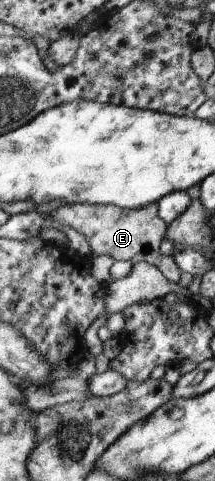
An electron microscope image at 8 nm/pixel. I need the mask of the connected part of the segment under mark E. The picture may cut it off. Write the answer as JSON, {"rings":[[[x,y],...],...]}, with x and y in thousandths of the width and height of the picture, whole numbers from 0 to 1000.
{"rings":[[[344,422],[288,426],[223,445],[247,459],[316,470],[391,491],[419,514],[423,532],[502,528],[521,541],[586,541],[609,549],[670,543],[716,551],[781,586],[823,588],[837,568],[795,532],[744,528],[744,501],[763,497],[777,466],[744,457],[726,422],[637,435],[549,432],[530,426]]]}

